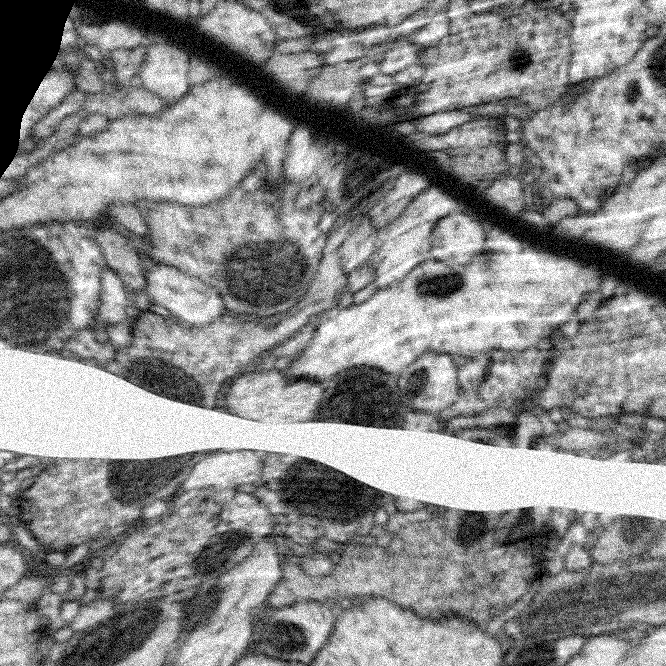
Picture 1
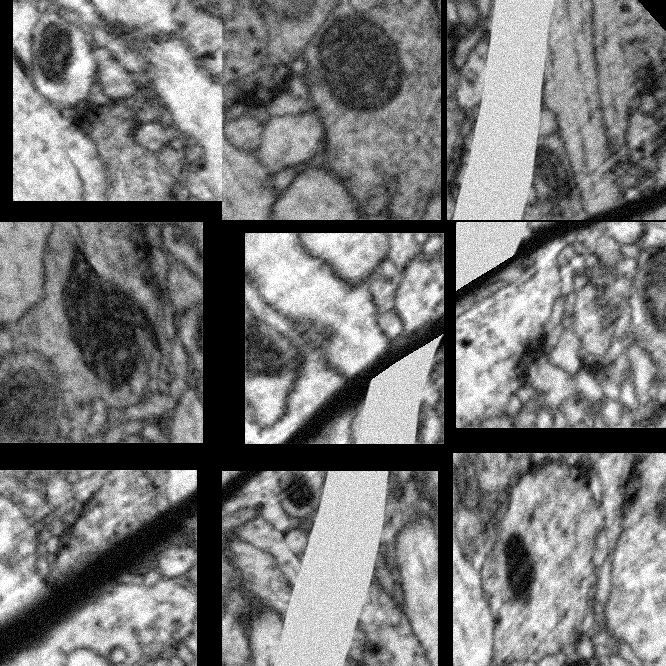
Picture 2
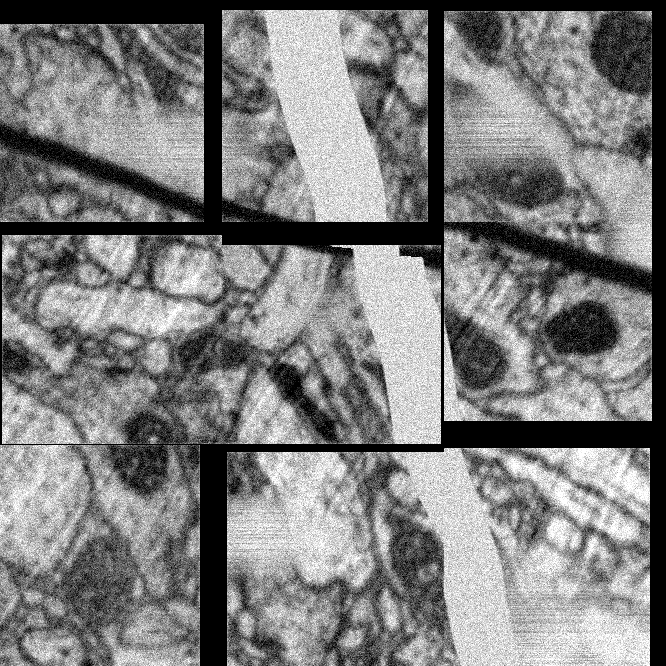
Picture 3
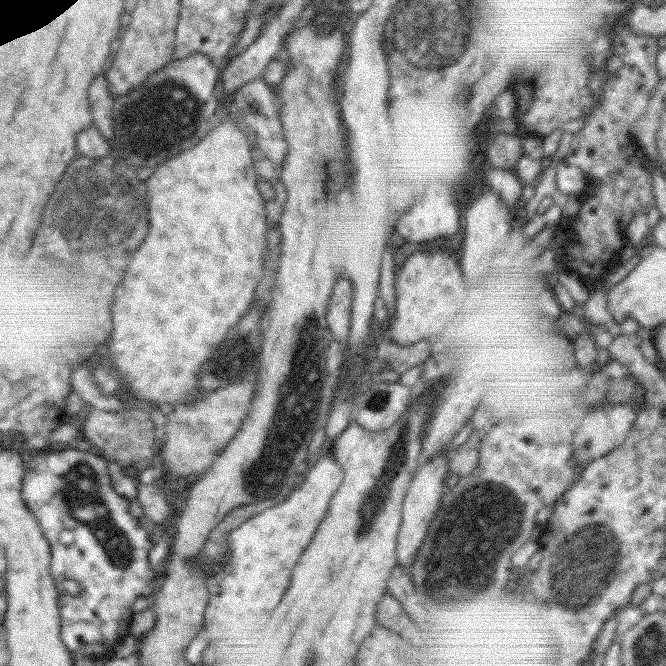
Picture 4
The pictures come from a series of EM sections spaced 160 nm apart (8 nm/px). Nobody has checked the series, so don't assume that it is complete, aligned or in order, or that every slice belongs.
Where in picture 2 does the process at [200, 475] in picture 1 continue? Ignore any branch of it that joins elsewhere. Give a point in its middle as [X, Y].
[290, 141]

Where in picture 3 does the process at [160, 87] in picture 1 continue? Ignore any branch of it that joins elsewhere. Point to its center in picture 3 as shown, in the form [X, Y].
[411, 74]

